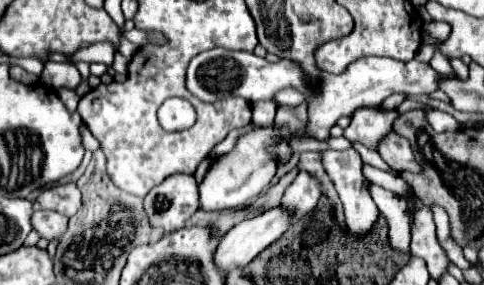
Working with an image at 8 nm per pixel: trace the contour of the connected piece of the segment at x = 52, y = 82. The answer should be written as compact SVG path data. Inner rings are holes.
M47 61L45 63L45 71L41 75L41 83L45 87L51 89L59 89L59 87L67 87L67 89L77 89L77 85L81 85L83 77L79 75L75 65L69 63L53 63Z

